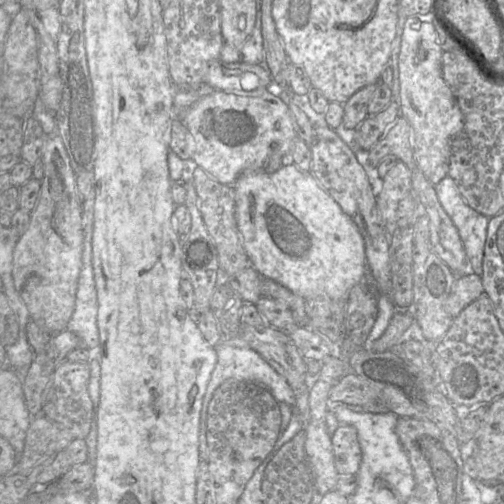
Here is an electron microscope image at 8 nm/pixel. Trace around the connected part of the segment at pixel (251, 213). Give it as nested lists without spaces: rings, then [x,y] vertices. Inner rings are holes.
[[[285,161],[274,173],[246,172],[232,186],[242,245],[250,265],[261,278],[274,280],[305,300],[326,295],[332,301],[345,301],[349,291],[363,282],[367,274],[363,237],[353,220],[319,185],[310,171],[303,171],[291,161]]]

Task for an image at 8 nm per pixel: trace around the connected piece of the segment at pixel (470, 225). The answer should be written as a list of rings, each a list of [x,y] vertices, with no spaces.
[[[448,175],[435,185],[435,190],[440,205],[458,230],[467,255],[468,268],[473,273],[482,275],[484,246],[490,217],[470,207],[454,180]]]

